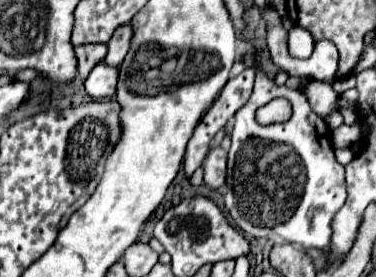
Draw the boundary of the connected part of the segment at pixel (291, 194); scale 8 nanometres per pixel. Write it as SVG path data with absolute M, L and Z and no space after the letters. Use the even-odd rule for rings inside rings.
M256 67L256 71L258 71L258 75L256 75L256 83L254 83L254 91L252 91L250 99L244 107L240 107L236 111L236 123L234 123L234 131L232 131L232 147L228 151L228 177L226 177L226 185L224 185L226 209L228 209L230 217L234 219L234 223L248 237L270 237L274 233L292 245L302 245L304 249L308 249L308 247L328 249L330 235L332 235L332 229L330 229L332 217L338 213L338 209L346 201L344 167L334 159L328 125L324 123L324 119L320 115L316 115L310 109L308 99L300 91L280 87L274 81L270 81L262 73L262 69ZM276 97L284 97L292 103L292 111L294 111L292 117L286 123L276 123L276 125L268 125L268 127L258 125L254 119L256 109Z

